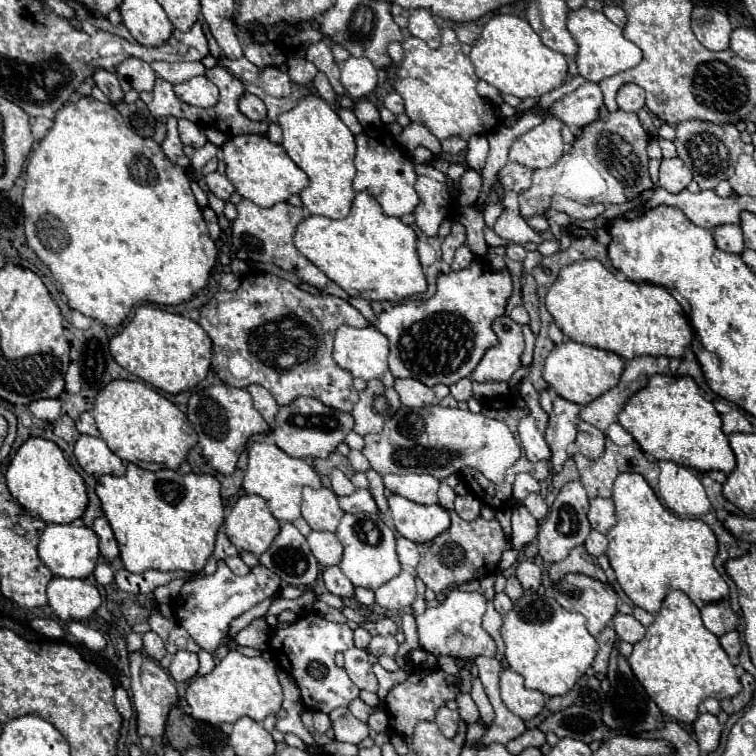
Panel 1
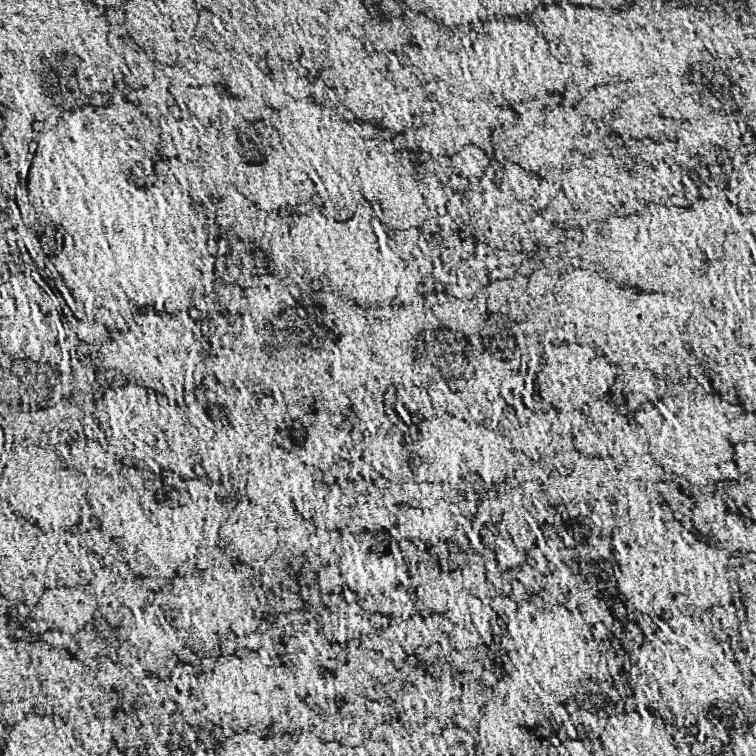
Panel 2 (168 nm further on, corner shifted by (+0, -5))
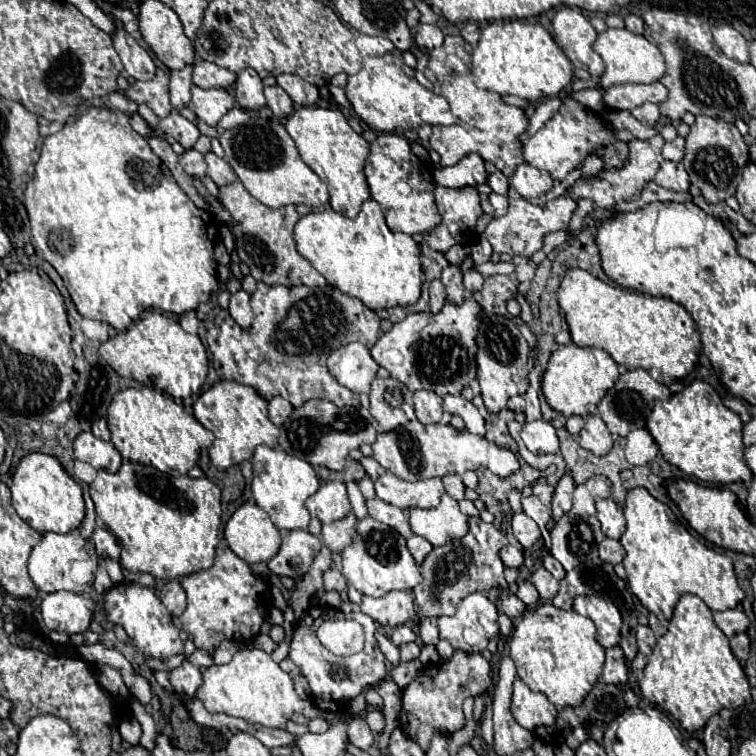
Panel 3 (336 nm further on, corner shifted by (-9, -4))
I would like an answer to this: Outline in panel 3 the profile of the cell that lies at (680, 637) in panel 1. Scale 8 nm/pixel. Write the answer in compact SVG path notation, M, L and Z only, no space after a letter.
M691 593L679 599L675 613L669 621L669 629L663 637L657 639L657 645L653 647L653 653L649 655L649 663L640 672L638 684L647 701L651 701L655 707L669 713L673 719L677 719L681 727L687 731L697 731L705 727L709 717L713 717L721 709L737 709L741 705L751 703L747 675L741 663L731 653L729 639L715 625L711 609L697 595L691 595Z

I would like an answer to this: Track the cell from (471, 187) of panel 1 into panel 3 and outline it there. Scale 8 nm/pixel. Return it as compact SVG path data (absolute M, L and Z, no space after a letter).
M495 171L493 175L489 175L487 183L489 183L489 187L491 187L495 193L499 193L499 195L507 195L507 189L509 189L509 179L507 179L501 171Z

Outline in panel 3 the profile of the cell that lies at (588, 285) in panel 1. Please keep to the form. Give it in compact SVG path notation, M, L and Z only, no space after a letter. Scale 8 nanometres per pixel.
M569 269L559 287L559 307L569 323L569 331L575 345L595 347L607 351L615 363L627 369L647 369L653 379L669 385L675 379L683 379L698 364L701 352L701 339L693 317L685 311L683 305L667 297L651 297L623 287L613 287L585 269Z

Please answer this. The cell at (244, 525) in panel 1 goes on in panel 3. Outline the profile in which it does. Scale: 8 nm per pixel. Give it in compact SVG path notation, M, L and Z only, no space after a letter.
M243 503L225 525L225 539L235 555L249 565L263 563L277 555L281 533L269 513L255 503Z

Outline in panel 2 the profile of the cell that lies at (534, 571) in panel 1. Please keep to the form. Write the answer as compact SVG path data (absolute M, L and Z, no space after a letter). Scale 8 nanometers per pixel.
M522 564L520 566L520 572L516 576L516 580L530 592L530 594L536 594L542 590L542 584L544 584L544 576L540 572L536 572L534 568L530 568L528 564Z

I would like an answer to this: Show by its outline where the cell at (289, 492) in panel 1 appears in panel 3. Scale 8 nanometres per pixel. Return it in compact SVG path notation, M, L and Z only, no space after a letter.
M259 445L255 449L251 463L253 463L253 473L257 473L251 483L253 497L257 505L269 513L275 527L285 531L307 529L309 511L305 509L305 499L319 489L319 475L315 473L315 469L303 459L297 459L281 449L271 449L265 445Z

